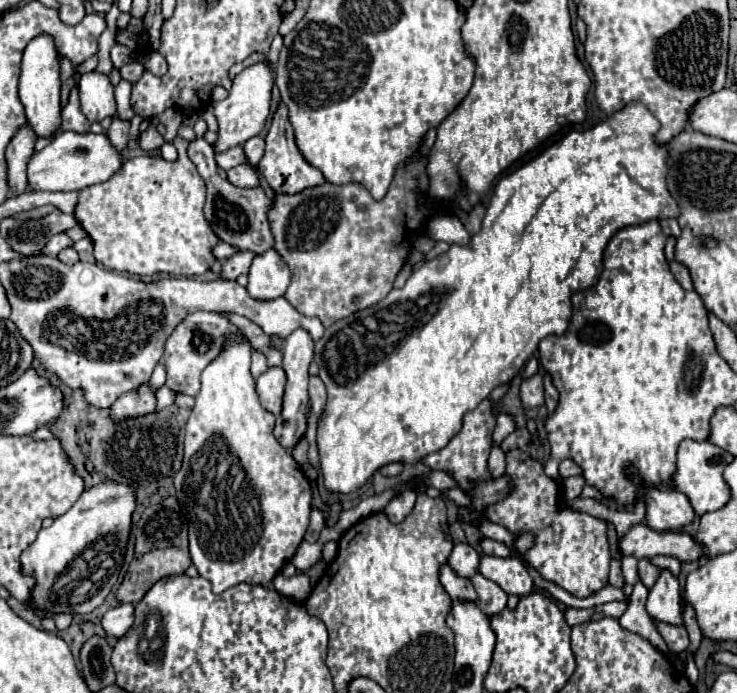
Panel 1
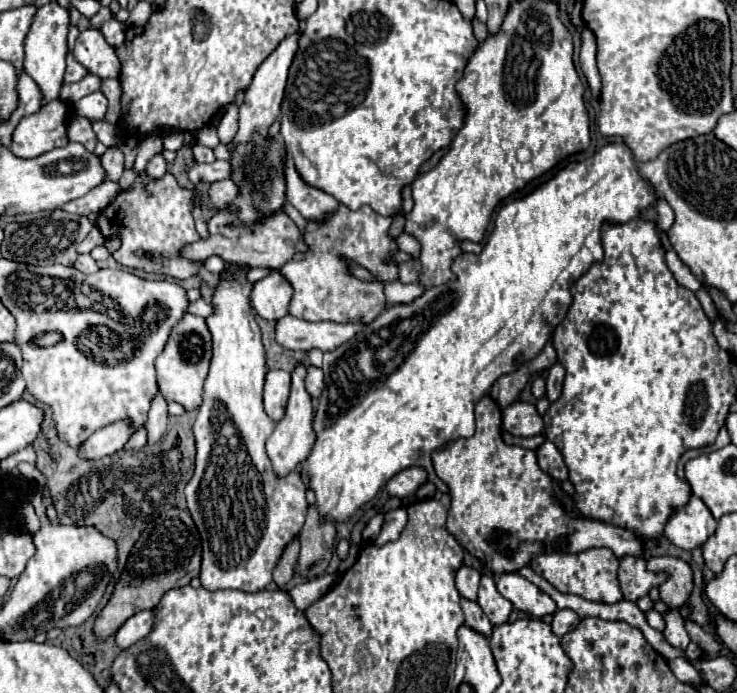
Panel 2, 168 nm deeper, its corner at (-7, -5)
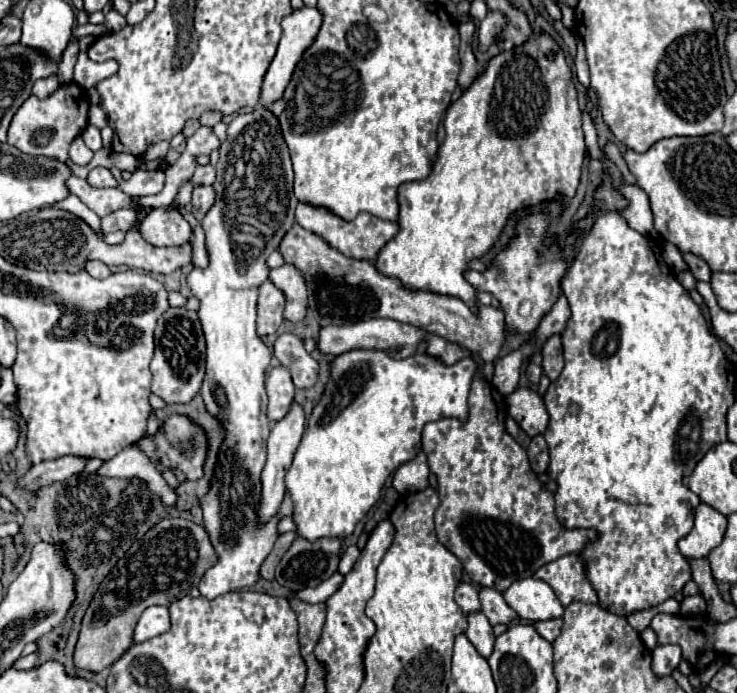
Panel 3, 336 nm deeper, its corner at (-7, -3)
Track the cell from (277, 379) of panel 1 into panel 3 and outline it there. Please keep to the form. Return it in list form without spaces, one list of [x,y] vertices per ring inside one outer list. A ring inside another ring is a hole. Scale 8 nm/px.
[[[282,365],[272,367],[266,377],[266,391],[268,391],[268,419],[280,421],[294,399],[294,383]]]

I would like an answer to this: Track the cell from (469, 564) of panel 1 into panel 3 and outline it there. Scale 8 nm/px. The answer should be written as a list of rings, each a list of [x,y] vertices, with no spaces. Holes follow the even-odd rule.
[[[458,583],[456,587],[456,603],[464,613],[470,611],[480,611],[480,601],[478,601],[478,589],[472,583]]]

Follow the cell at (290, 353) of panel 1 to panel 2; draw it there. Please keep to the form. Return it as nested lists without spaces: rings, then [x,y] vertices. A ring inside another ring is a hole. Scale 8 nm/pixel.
[[[298,365],[292,373],[292,393],[288,399],[288,407],[286,407],[286,415],[282,421],[276,423],[274,433],[268,437],[266,441],[266,453],[272,461],[272,469],[276,473],[276,477],[286,477],[288,473],[292,473],[312,451],[316,435],[312,431],[312,417],[314,417],[314,409],[312,409],[312,401],[308,391],[304,389],[304,377],[306,377],[306,367]]]

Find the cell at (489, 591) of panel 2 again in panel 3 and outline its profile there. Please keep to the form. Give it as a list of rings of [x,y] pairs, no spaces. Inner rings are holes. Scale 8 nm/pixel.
[[[490,587],[480,589],[480,603],[482,603],[482,613],[488,617],[492,625],[496,623],[512,623],[516,619],[516,611],[508,607],[504,601],[502,593]]]

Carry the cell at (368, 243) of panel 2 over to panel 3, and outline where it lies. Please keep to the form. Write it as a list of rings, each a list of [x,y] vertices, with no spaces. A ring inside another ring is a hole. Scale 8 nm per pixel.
[[[284,263],[282,267],[270,271],[270,281],[286,295],[284,319],[292,323],[302,321],[308,311],[308,285],[300,269]]]

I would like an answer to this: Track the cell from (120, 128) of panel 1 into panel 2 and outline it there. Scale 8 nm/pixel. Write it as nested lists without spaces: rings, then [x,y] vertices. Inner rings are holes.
[[[108,147],[108,151],[100,157],[100,163],[106,171],[106,179],[118,183],[122,171],[124,171],[124,155],[118,147]]]

